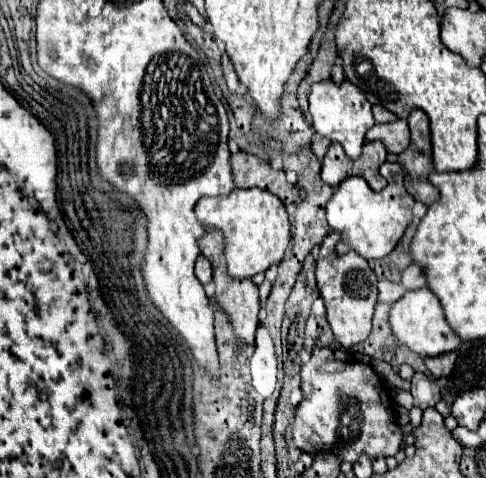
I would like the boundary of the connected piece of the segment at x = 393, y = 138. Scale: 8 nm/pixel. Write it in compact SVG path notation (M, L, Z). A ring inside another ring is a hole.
M404 119L392 121L392 123L384 123L384 125L374 125L368 129L366 133L368 141L376 141L380 139L386 147L388 153L402 153L408 143L410 143L410 131L408 131L408 123Z

